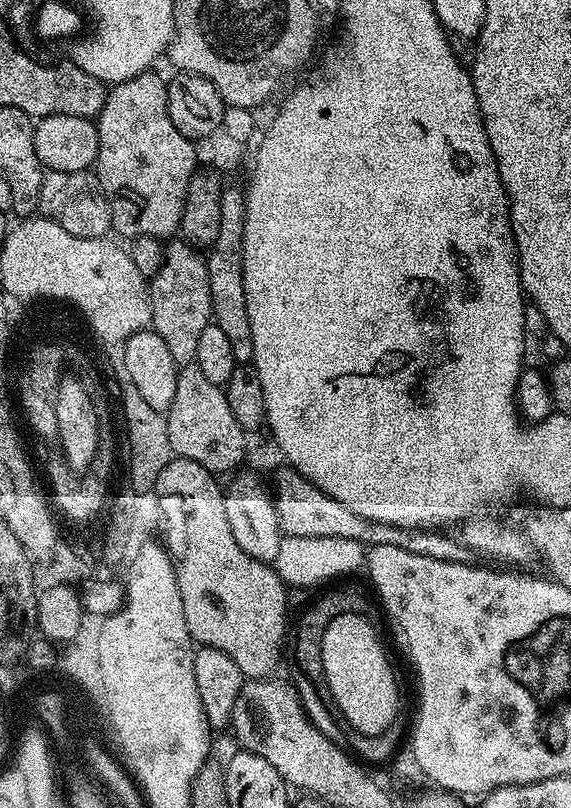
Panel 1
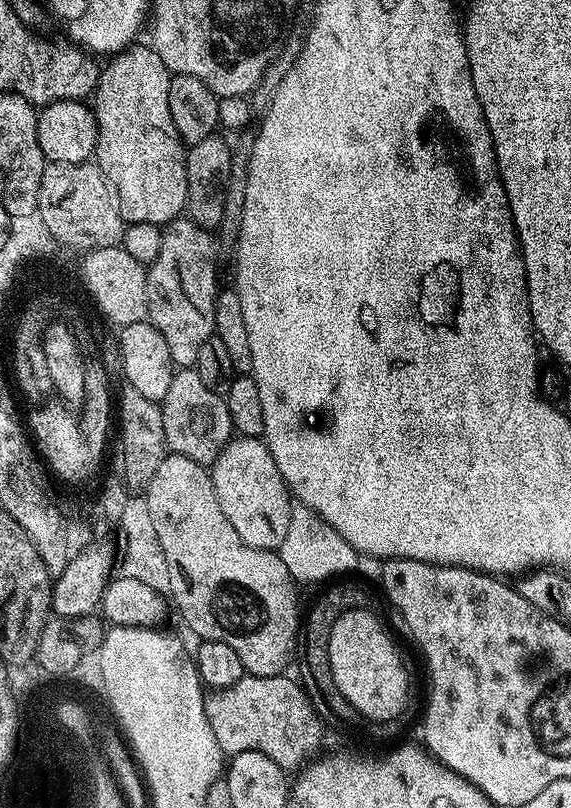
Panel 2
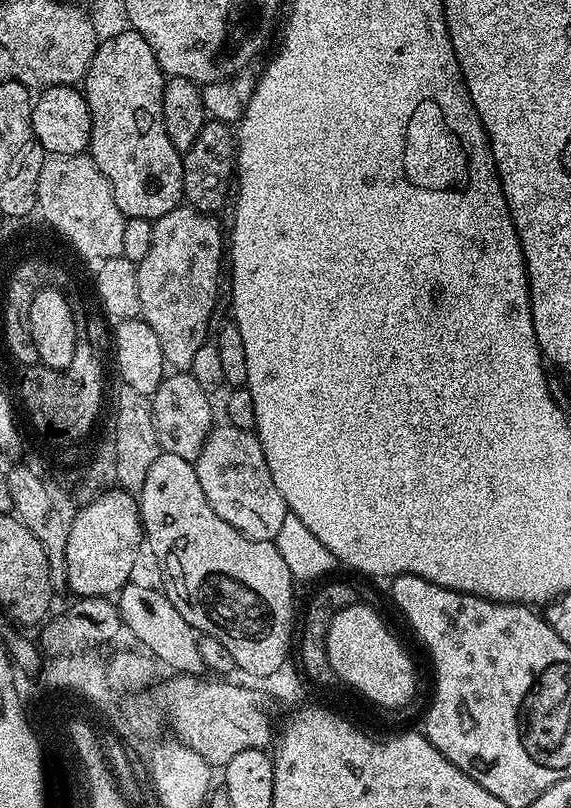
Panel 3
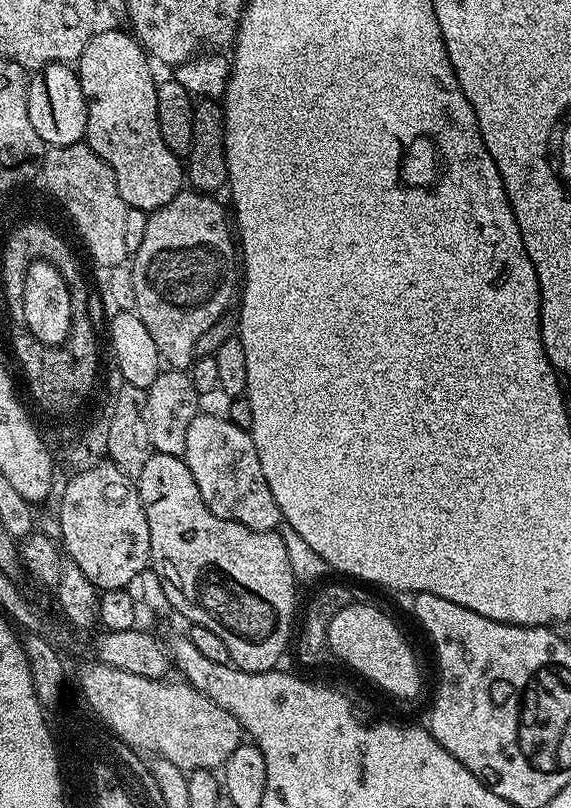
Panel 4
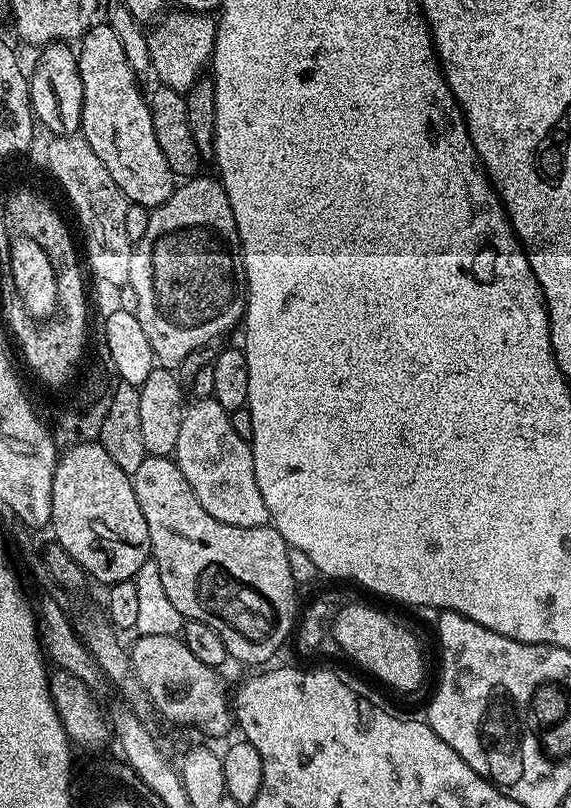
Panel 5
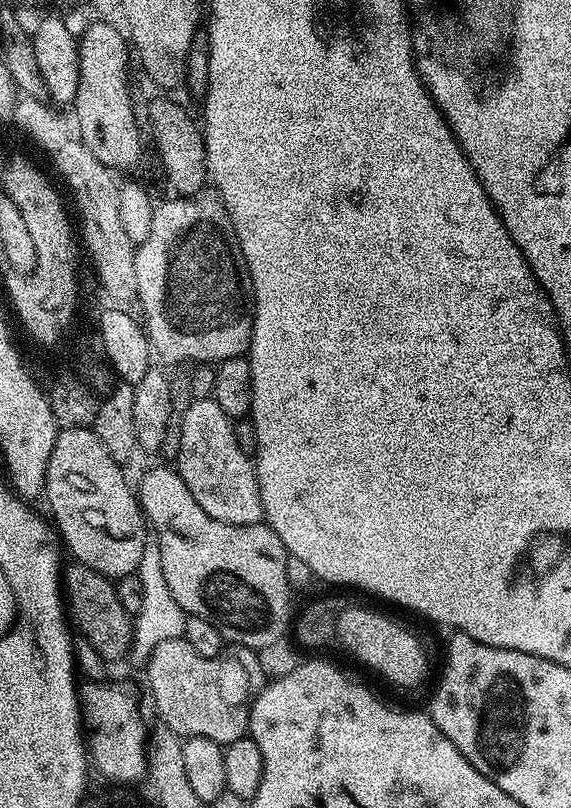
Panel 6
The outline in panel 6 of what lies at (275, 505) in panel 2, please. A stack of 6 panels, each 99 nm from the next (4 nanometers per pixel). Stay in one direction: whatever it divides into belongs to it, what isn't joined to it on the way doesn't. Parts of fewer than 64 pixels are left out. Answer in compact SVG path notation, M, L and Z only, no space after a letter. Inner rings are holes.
M209 398L207 400L193 400L192 405L184 411L184 417L180 419L180 449L174 457L174 467L180 473L182 482L186 482L186 486L190 486L190 494L194 494L194 499L198 501L198 506L202 506L202 510L206 510L206 514L210 514L210 518L218 518L218 522L226 522L234 526L246 526L247 524L258 524L264 520L264 507L260 501L260 487L256 481L256 465L253 457L242 450L242 446L238 446L238 438L236 437L236 429L233 421L224 413L222 406L218 406L216 401Z

